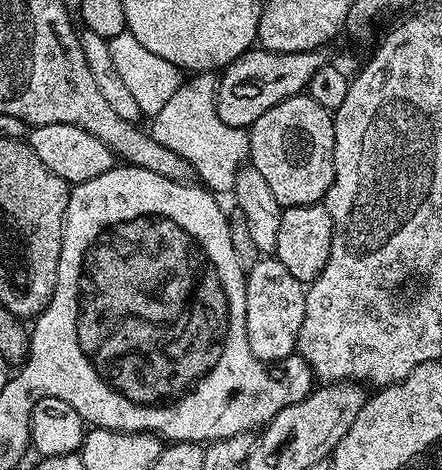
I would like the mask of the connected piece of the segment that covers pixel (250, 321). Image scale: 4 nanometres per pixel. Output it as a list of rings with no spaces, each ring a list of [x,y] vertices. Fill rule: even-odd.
[[[261,257],[253,267],[247,268],[244,284],[246,337],[250,341],[250,353],[269,365],[279,364],[296,351],[302,317],[306,317],[305,284],[293,277],[290,269],[275,257]]]

